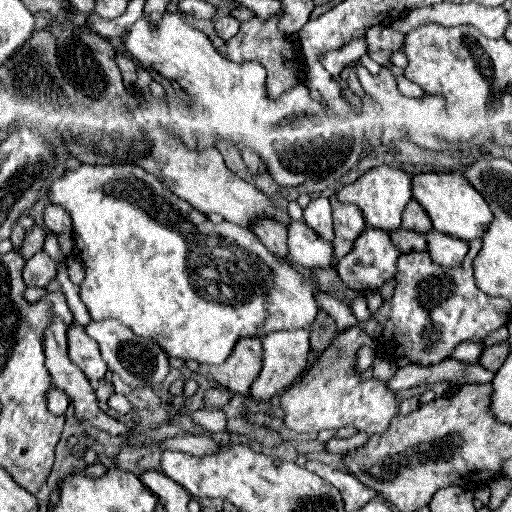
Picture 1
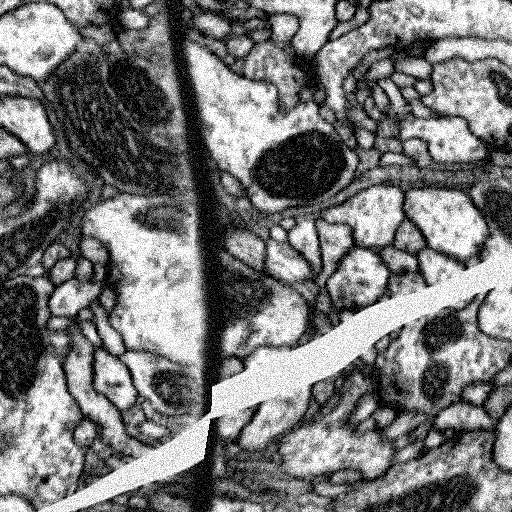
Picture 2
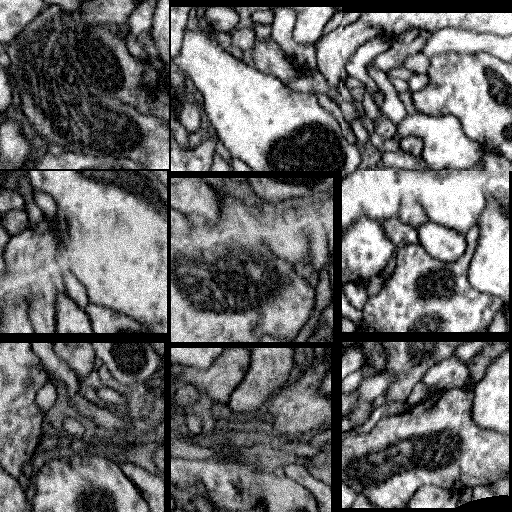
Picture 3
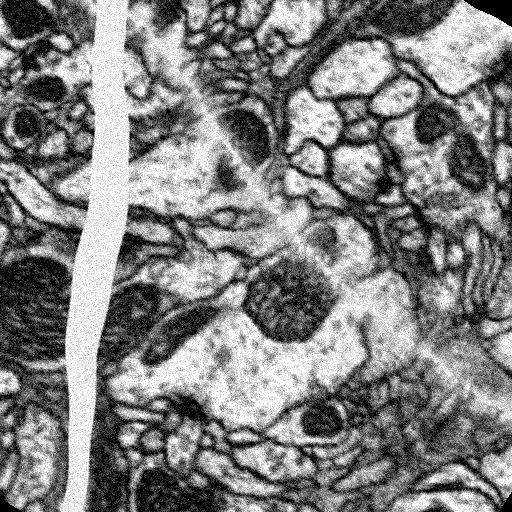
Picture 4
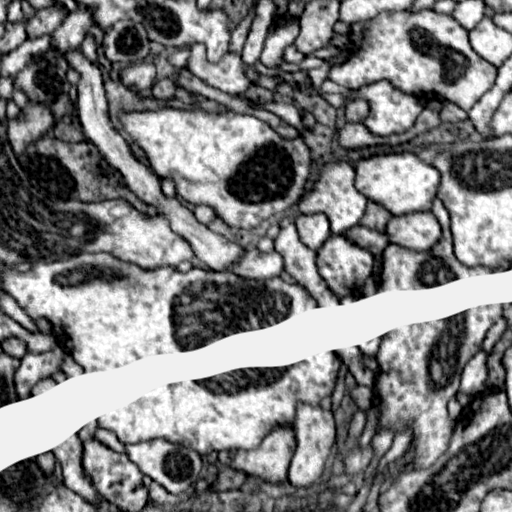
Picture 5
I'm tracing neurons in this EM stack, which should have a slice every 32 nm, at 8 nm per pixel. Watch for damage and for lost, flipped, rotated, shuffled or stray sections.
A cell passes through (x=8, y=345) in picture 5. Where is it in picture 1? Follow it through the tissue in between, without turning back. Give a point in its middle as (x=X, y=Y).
(x=34, y=243)

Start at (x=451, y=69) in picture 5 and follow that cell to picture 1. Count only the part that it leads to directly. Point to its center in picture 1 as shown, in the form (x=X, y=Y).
(x=489, y=84)

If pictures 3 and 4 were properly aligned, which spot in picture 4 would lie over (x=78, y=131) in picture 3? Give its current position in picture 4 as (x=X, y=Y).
(x=111, y=336)

